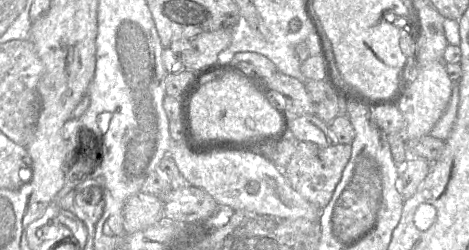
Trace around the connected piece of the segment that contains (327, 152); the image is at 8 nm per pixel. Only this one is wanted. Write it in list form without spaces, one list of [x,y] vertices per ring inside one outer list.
[[[301,141],[297,143],[294,154],[282,170],[292,188],[304,199],[322,210],[329,203],[350,157],[351,144],[321,147],[312,142]]]

